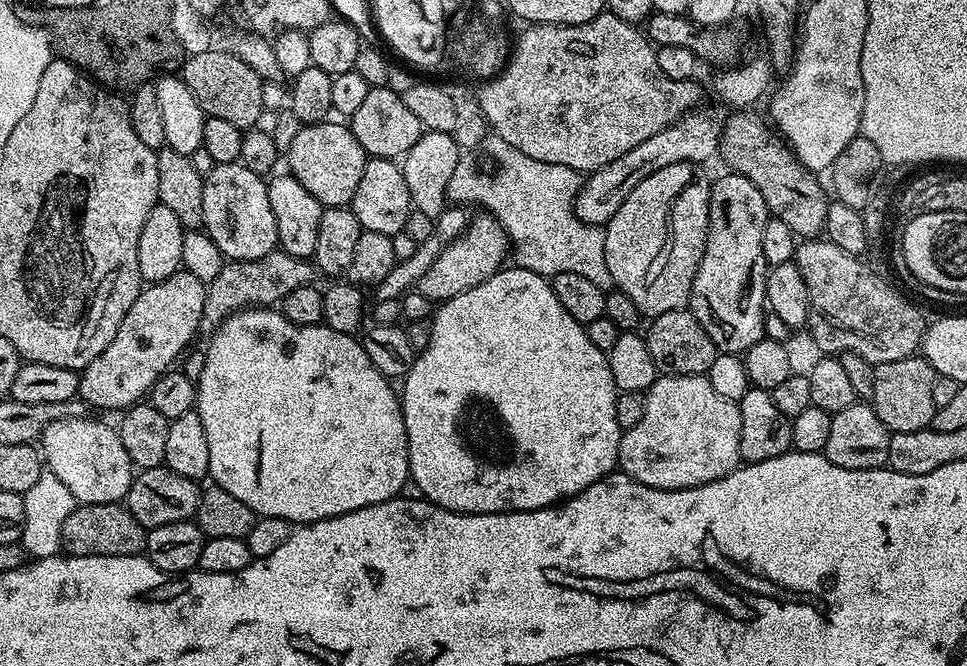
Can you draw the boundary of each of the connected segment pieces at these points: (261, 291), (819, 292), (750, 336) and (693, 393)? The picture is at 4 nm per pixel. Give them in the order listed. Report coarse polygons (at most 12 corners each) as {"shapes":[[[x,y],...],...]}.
{"shapes":[[[279,250],[225,263],[206,286],[201,329],[245,302],[272,306],[313,283]],[[804,238],[813,309],[880,347],[917,355],[926,320],[871,264]],[[745,176],[711,185],[687,307],[720,352],[765,339],[770,213]],[[657,375],[619,467],[697,488],[741,467],[742,414],[707,375]]]}

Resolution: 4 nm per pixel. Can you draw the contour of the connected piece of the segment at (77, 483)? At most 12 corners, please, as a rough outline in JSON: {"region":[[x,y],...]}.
{"region":[[64,416],[38,437],[77,505],[119,504],[134,465],[115,427]]}

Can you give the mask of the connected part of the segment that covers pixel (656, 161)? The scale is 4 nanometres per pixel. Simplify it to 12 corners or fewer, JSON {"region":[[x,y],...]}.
{"region":[[685,115],[583,181],[576,215],[603,226],[654,170],[703,165],[719,129]]}

